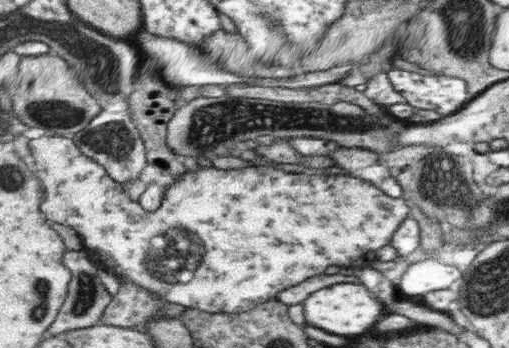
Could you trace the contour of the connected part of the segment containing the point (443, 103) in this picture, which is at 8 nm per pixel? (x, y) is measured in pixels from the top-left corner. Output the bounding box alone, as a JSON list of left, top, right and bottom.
[388,69,475,118]

